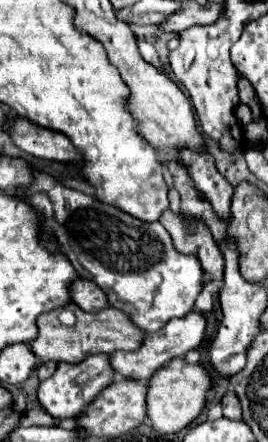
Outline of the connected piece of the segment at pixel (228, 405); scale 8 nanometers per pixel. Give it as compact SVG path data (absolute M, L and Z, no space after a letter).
M228 391L228 393L222 397L222 411L224 411L224 417L226 417L226 419L232 419L232 421L240 421L240 419L242 419L240 401L238 401L238 397L236 397L234 391Z

